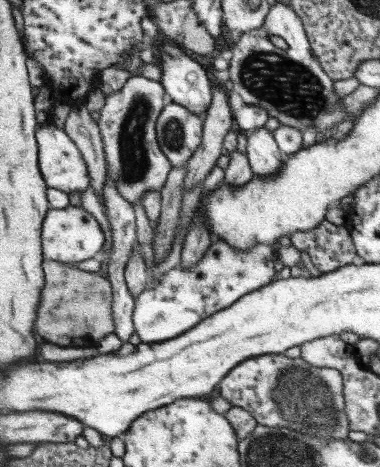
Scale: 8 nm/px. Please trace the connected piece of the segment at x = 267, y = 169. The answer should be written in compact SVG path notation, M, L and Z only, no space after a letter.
M256 128L249 137L247 154L255 176L274 176L282 170L282 160L288 156L279 147L274 132Z

